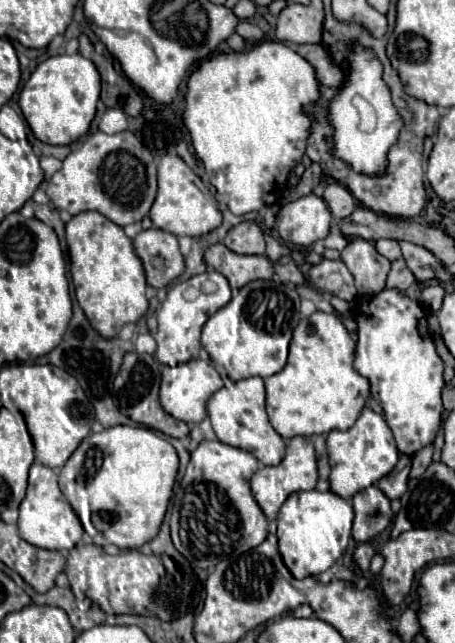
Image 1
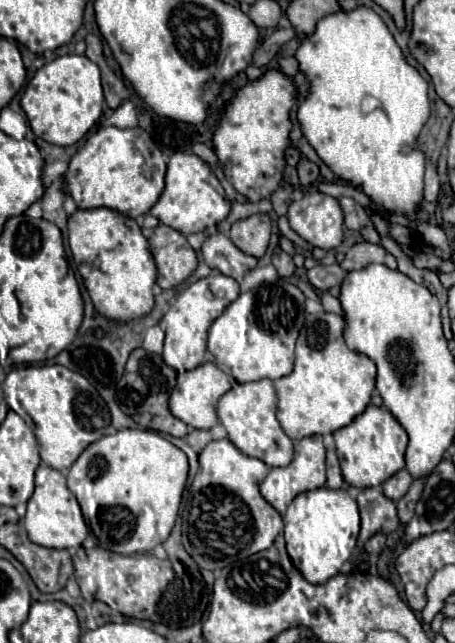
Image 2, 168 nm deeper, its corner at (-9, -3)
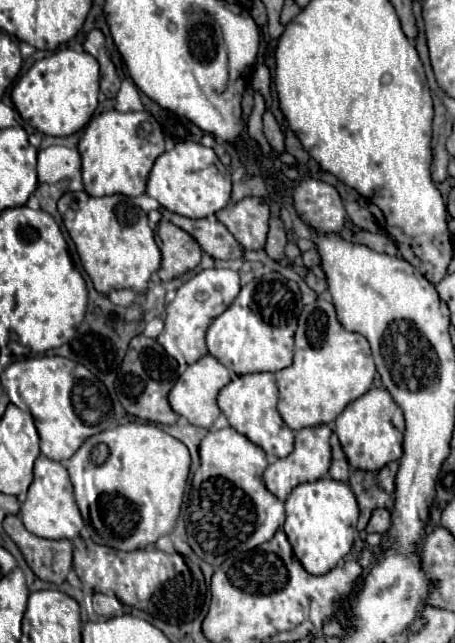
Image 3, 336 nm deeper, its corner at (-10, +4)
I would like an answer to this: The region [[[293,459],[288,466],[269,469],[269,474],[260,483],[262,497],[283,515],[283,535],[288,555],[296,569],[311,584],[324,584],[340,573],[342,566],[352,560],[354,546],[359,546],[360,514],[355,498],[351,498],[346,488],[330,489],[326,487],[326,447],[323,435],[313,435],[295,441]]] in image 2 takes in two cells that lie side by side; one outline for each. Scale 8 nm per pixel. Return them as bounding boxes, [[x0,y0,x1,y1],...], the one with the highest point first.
[[259,435,327,515],[283,487,360,584]]

